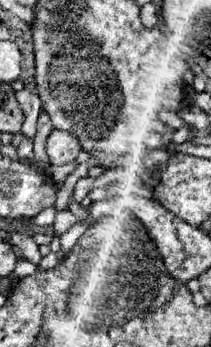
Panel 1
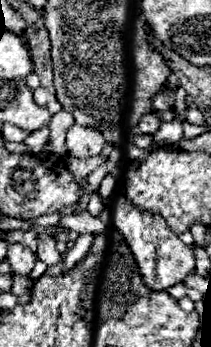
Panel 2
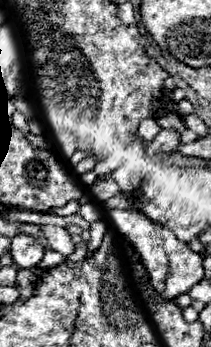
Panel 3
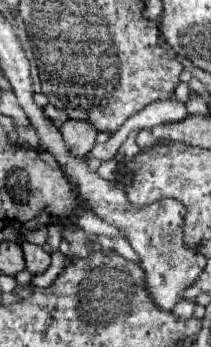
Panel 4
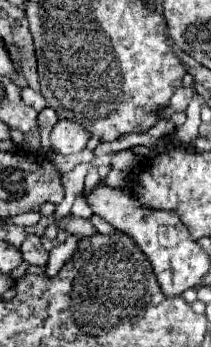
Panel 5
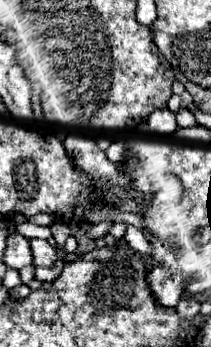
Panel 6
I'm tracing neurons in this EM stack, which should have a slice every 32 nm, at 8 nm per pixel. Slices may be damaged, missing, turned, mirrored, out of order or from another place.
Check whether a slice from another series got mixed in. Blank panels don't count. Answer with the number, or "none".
none

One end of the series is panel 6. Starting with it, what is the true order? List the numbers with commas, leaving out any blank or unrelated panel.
6, 4, 5, 2, 3, 1

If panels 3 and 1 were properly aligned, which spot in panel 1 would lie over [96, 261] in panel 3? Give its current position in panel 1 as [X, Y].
[64, 273]

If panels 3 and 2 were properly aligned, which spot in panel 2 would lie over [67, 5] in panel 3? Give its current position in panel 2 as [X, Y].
[116, 2]

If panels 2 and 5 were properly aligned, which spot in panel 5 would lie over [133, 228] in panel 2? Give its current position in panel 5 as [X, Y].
[149, 230]

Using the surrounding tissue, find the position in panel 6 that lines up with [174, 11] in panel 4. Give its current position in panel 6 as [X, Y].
[168, 17]

